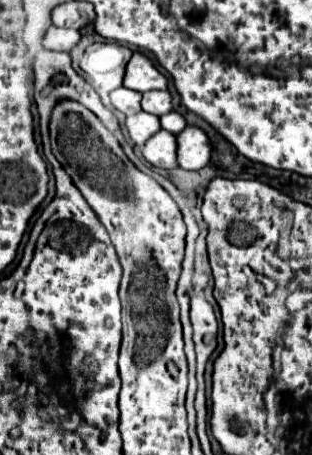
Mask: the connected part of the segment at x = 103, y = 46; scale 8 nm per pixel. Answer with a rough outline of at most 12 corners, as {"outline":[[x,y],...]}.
{"outline":[[93,43],[79,67],[103,95],[121,87],[133,51]]}

